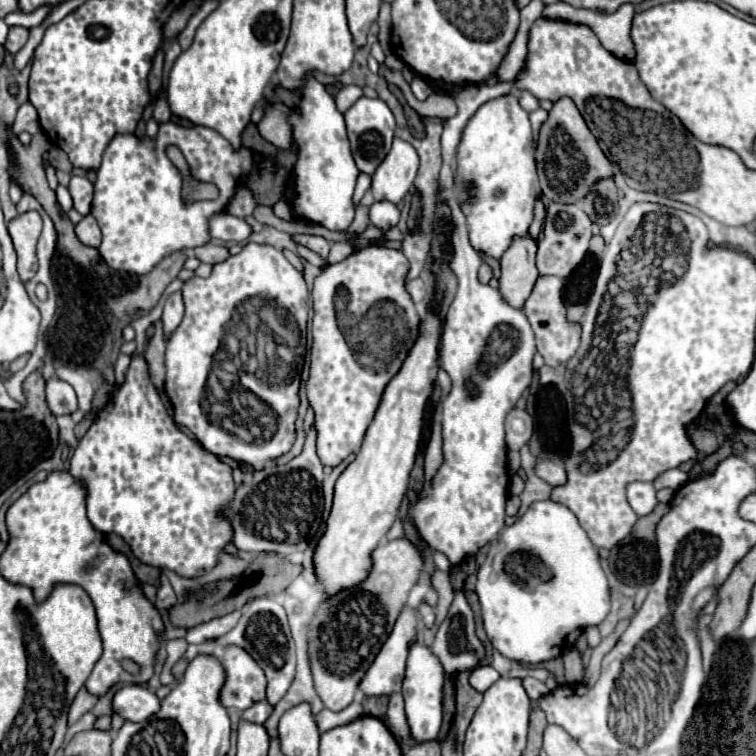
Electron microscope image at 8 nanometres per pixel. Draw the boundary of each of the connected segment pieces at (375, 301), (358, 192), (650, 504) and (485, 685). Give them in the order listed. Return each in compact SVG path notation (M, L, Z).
M369 245L357 249L351 257L341 263L327 265L323 273L315 279L313 297L313 345L311 345L311 367L305 385L309 407L315 411L315 431L317 431L317 455L323 465L339 465L345 457L361 447L363 435L375 415L381 393L387 381L399 371L411 341L417 337L419 315L411 297L405 291L405 275L409 271L409 261L397 249Z
M361 173L359 175L359 179L357 179L357 187L355 187L355 205L359 205L359 201L361 201L361 197L363 197L363 193L369 189L369 185L371 185L371 175L367 175L367 173Z
M635 481L627 487L627 499L629 499L629 505L631 509L643 517L643 515L649 515L655 505L657 505L657 497L655 497L655 489L653 489L653 483L641 483L641 481Z
M477 665L470 673L469 683L477 691L484 693L499 677L500 674L491 665Z

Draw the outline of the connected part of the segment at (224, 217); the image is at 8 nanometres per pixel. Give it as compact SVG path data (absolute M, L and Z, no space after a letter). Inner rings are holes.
M215 213L209 219L209 233L211 237L221 239L221 241L241 243L251 235L251 227L243 219L233 217L229 213Z

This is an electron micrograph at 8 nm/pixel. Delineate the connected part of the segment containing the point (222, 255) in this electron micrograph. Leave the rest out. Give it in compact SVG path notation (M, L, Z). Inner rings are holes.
M205 243L201 247L195 247L193 249L193 255L203 261L203 263L223 263L227 257L229 257L229 249L227 247L219 247L219 245L213 245L213 243Z

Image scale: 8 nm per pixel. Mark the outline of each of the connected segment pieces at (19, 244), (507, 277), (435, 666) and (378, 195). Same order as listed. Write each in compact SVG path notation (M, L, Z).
M29 211L9 221L9 235L17 251L17 271L23 283L33 279L33 275L37 273L35 245L39 233L41 233L41 217L37 211Z
M527 233L525 237L513 237L509 249L501 257L501 287L505 301L521 309L531 295L531 289L539 277L537 265L537 241Z
M415 641L409 649L409 659L407 659L407 673L403 681L403 697L405 697L405 715L407 715L407 725L409 733L415 743L427 743L437 739L439 727L441 727L441 689L443 689L443 667L439 659Z
M395 137L389 155L381 161L373 173L371 193L375 201L399 203L411 189L417 175L419 157L417 151L407 143Z

